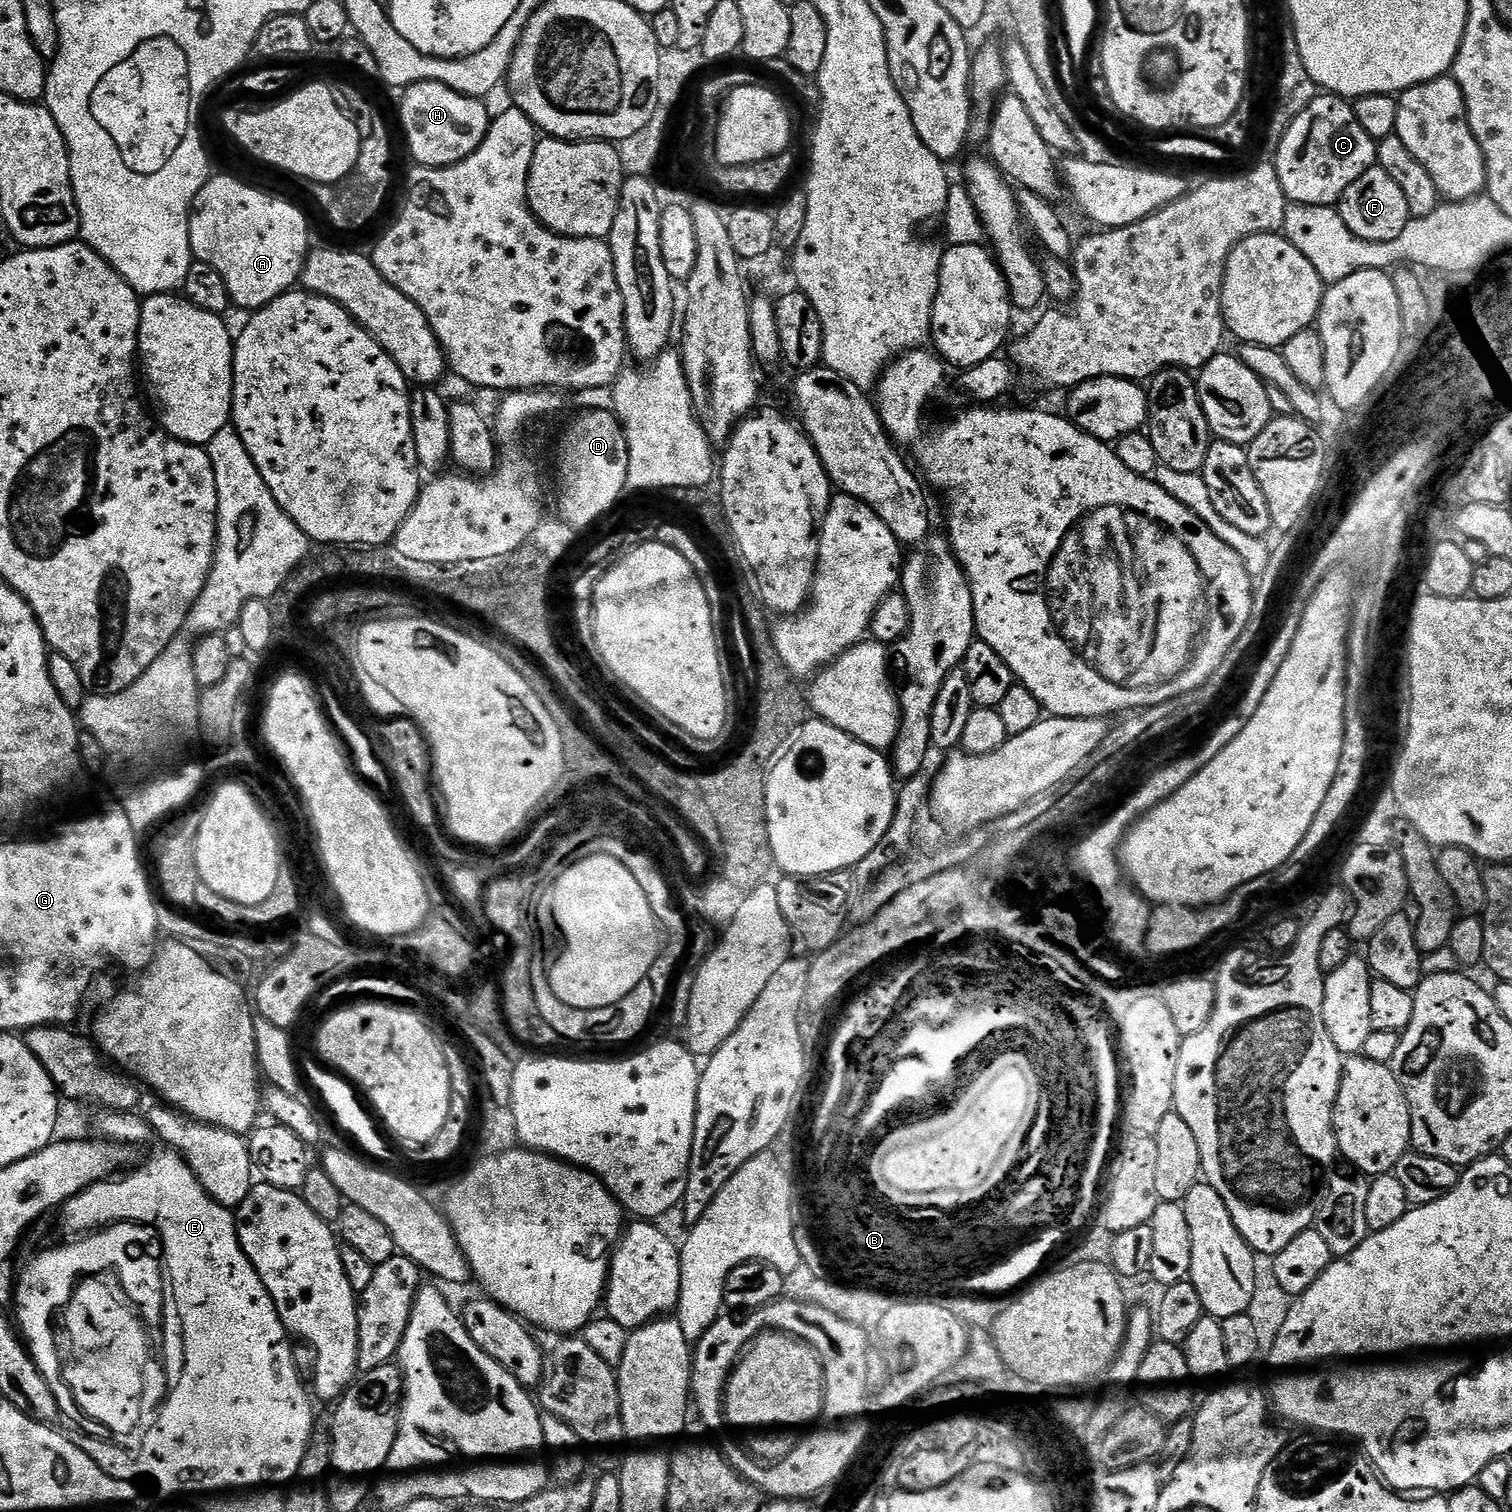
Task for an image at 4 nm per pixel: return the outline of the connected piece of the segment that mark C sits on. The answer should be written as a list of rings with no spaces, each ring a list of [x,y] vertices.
[[[1331,94],[1316,95],[1314,102],[1310,102],[1310,106],[1306,106],[1306,110],[1302,110],[1302,114],[1298,114],[1298,118],[1294,118],[1294,122],[1290,122],[1290,126],[1286,130],[1286,134],[1278,146],[1278,150],[1274,153],[1274,163],[1276,166],[1276,173],[1278,174],[1278,182],[1282,182],[1284,196],[1293,204],[1326,206],[1327,208],[1339,205],[1342,194],[1346,194],[1346,190],[1350,190],[1350,186],[1354,186],[1354,182],[1358,182],[1358,178],[1362,178],[1362,174],[1366,174],[1366,170],[1370,170],[1376,164],[1376,145],[1377,141],[1372,140],[1370,134],[1366,134],[1366,130],[1362,130],[1362,126],[1358,126],[1358,118],[1354,118],[1354,110],[1347,99]]]

